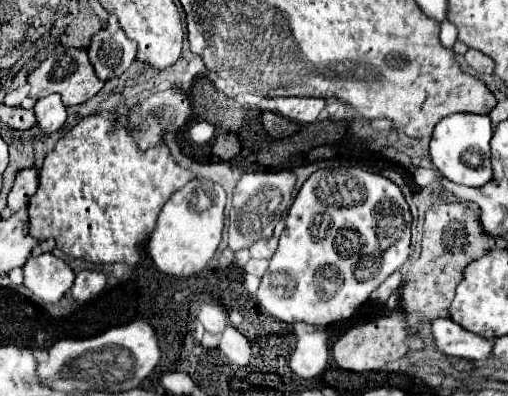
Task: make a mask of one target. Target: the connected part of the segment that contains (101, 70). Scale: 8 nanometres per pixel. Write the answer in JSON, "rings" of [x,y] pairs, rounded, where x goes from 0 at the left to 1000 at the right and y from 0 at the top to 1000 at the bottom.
{"rings":[[[199,73],[183,88],[175,119],[175,154],[183,159],[191,194],[211,205],[226,194],[226,179],[246,179],[258,169],[270,139],[270,109],[246,88],[242,73],[215,83]]]}

